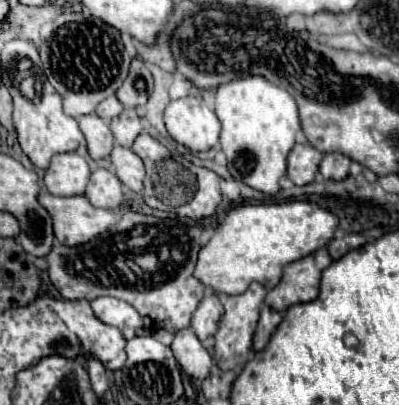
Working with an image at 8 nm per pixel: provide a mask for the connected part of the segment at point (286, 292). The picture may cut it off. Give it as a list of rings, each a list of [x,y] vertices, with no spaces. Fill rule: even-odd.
[[[321,247],[313,255],[307,255],[305,259],[297,259],[297,263],[289,263],[283,269],[281,283],[267,293],[265,303],[271,309],[283,313],[287,307],[291,307],[295,303],[317,299],[321,271],[331,261],[333,259],[331,259],[327,247]]]

